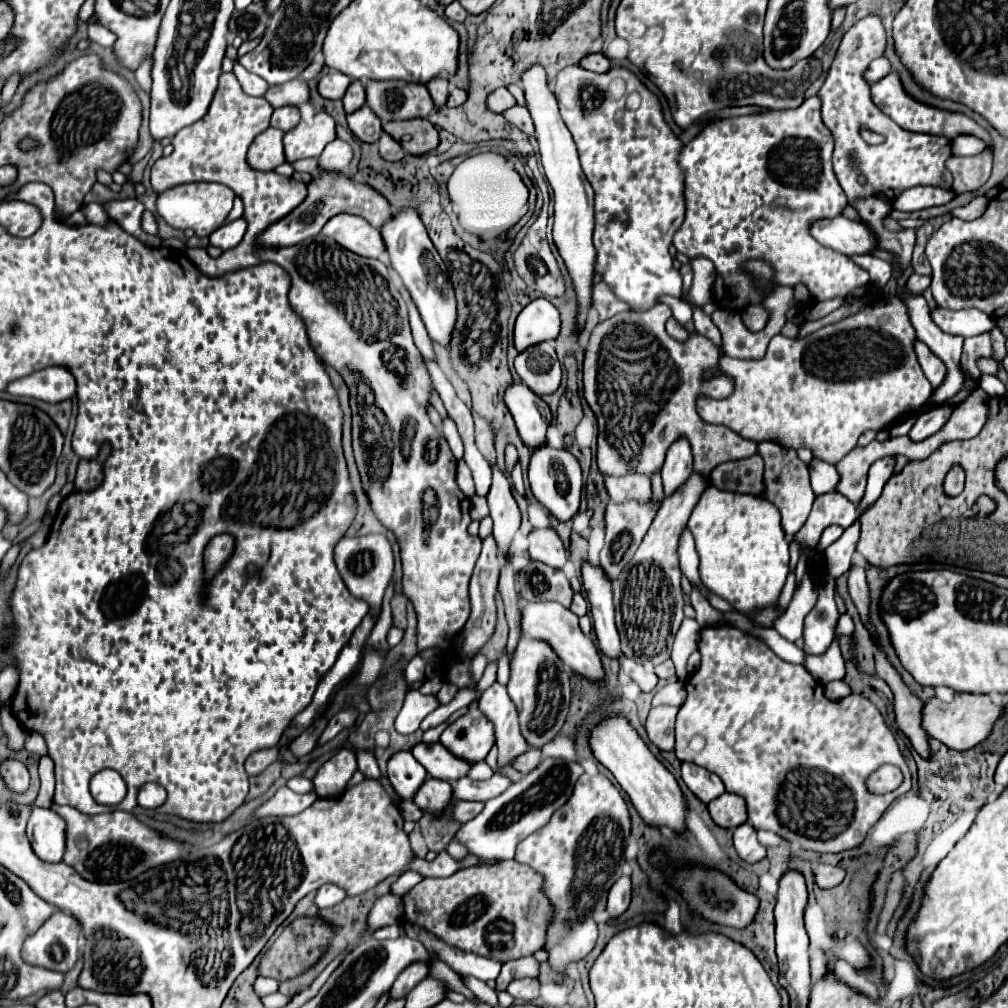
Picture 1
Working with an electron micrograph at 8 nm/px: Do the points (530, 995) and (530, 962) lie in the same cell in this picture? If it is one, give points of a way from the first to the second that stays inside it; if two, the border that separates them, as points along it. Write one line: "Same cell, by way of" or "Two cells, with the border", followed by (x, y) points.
Two cells, with the border (506, 990), (507, 986), (513, 980), (528, 977), (534, 979), (538, 978)

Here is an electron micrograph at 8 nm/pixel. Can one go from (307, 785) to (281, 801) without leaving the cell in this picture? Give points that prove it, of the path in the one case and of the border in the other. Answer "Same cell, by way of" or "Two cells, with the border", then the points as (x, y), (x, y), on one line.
Two cells, with the border (287, 785), (291, 790), (293, 790), (293, 792), (299, 794), (309, 794), (310, 792), (313, 792), (313, 790), (315, 790)

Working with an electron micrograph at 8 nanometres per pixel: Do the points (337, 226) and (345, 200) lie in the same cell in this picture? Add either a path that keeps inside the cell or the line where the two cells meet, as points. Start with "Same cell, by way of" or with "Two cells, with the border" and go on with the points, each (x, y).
Two cells, with the border (320, 235), (323, 226), (333, 216), (342, 213), (363, 217), (371, 226), (381, 231)

